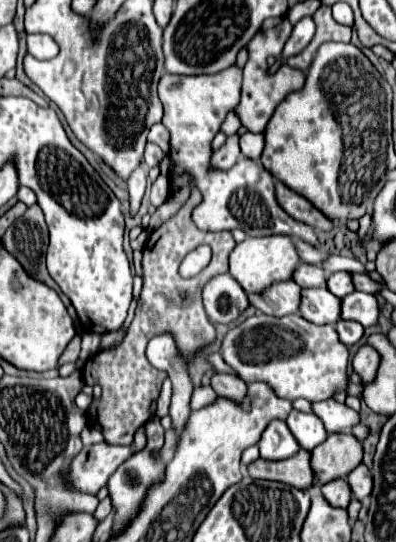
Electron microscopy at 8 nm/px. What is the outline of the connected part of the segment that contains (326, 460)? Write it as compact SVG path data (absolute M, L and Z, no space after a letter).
M333 433L321 445L311 451L311 466L316 482L328 483L334 479L345 479L363 457L361 441L351 433Z

